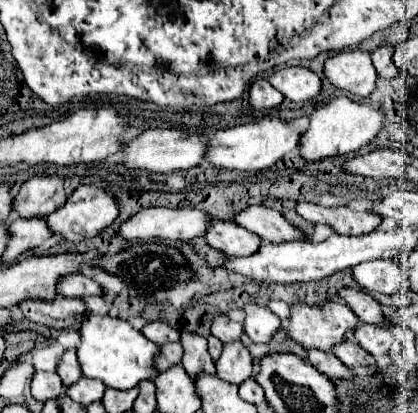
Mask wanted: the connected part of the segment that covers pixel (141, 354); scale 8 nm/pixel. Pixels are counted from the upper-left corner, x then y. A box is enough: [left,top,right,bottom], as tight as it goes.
[77,314,159,390]

